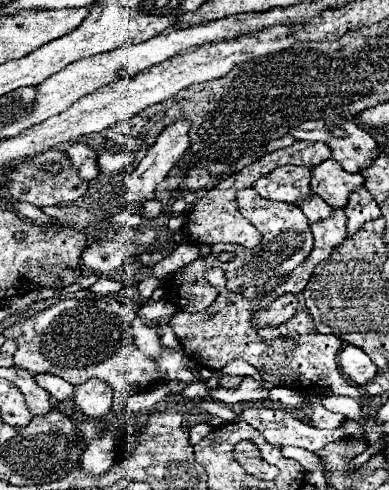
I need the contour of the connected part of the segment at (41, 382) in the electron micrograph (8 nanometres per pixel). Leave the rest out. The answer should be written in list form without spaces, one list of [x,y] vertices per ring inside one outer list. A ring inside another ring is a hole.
[[[34,374],[34,380],[38,386],[48,390],[56,400],[68,400],[74,396],[74,386],[66,380],[52,376],[52,374]]]

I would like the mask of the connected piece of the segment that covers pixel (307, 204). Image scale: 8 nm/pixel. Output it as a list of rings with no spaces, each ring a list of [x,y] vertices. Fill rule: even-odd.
[[[312,192],[312,196],[308,196],[308,200],[300,200],[298,206],[302,208],[302,212],[310,220],[310,224],[314,224],[322,218],[328,218],[332,214],[332,208],[328,204],[324,204],[324,200],[320,200],[320,196],[316,196],[314,192]]]

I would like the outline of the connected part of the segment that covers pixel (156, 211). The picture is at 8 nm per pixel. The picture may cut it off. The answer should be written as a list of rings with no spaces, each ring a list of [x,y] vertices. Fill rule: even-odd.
[[[146,200],[146,204],[142,204],[140,208],[136,208],[136,212],[142,214],[144,218],[148,218],[148,220],[158,218],[160,216],[160,210],[162,210],[162,206],[160,206],[158,200]]]

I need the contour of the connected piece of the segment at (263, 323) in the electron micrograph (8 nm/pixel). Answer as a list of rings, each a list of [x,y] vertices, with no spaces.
[[[282,294],[266,308],[258,308],[252,312],[252,326],[256,328],[278,328],[288,322],[298,310],[298,300],[294,294]]]

